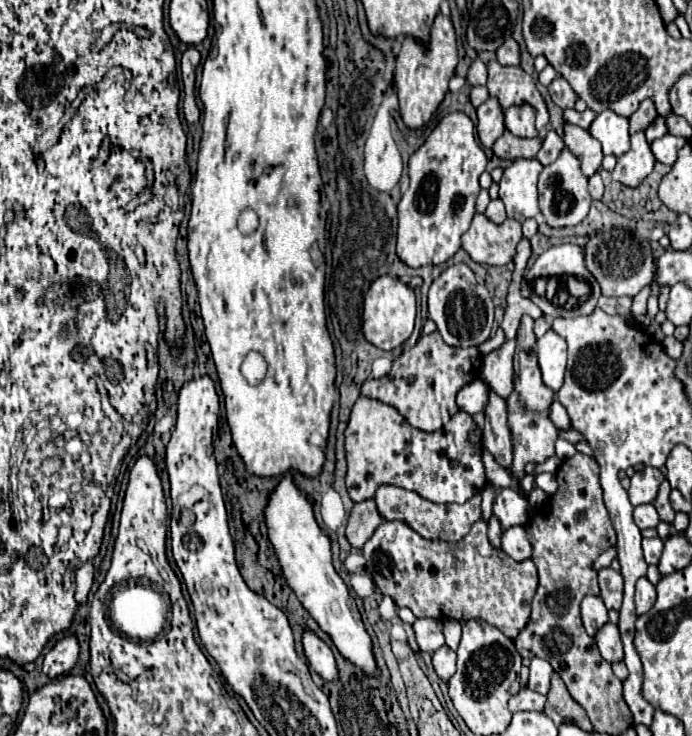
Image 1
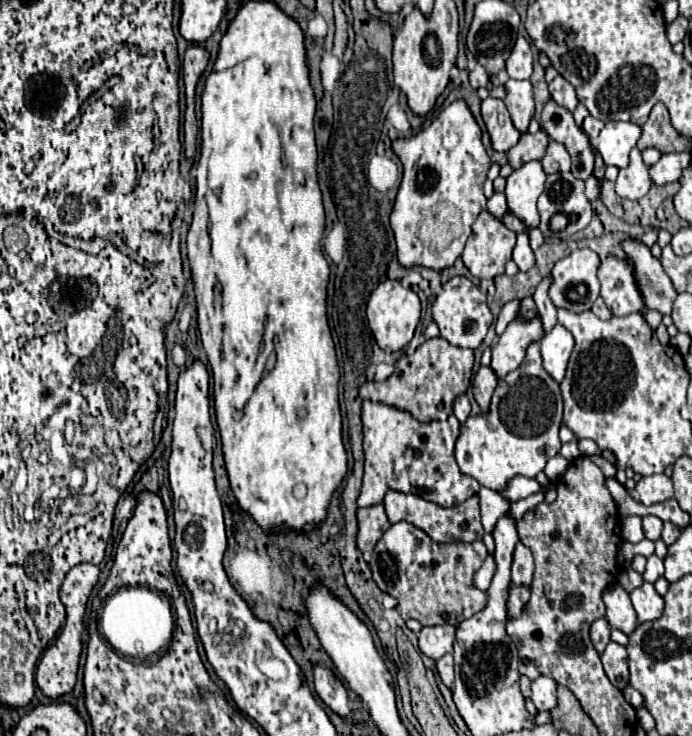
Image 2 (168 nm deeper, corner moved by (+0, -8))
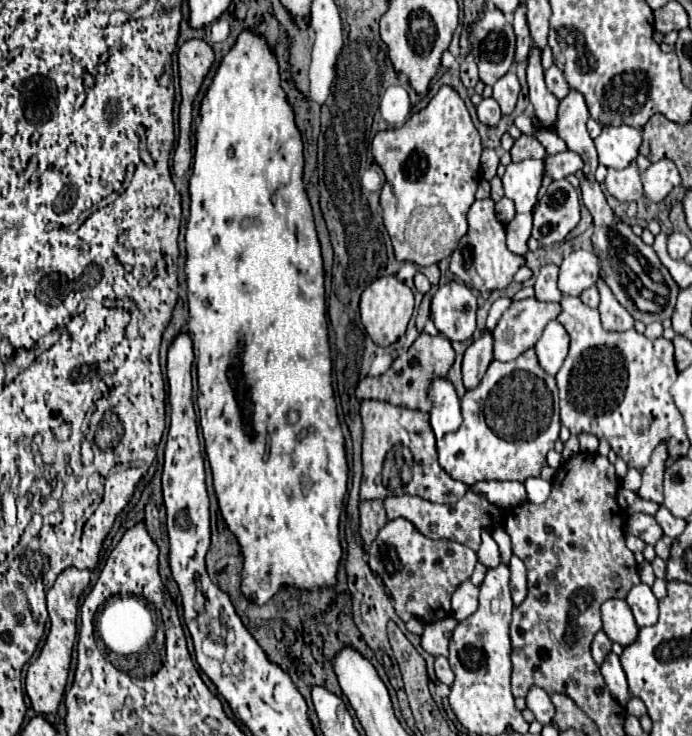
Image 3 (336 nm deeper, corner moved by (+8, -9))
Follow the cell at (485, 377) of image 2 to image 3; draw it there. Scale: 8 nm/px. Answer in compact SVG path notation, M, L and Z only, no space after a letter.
M482 330L482 334L466 348L462 358L462 378L466 388L476 388L482 380L488 364L492 362L492 332Z

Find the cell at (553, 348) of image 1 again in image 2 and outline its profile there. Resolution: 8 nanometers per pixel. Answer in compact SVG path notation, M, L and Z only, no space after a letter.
M556 325L540 341L542 365L552 375L552 379L556 383L560 383L564 379L566 363L568 363L568 357L572 353L572 347L574 347L574 339L562 325Z

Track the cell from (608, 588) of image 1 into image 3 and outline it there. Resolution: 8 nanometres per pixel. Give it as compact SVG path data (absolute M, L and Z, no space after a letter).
M612 598L602 604L602 624L606 636L620 646L630 646L638 638L638 626L624 600Z

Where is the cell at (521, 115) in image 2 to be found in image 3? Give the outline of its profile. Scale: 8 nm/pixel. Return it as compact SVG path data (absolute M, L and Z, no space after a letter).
M510 70L492 88L494 88L494 100L500 104L502 114L510 114L516 106L518 94L520 94L520 82L516 78L516 72Z

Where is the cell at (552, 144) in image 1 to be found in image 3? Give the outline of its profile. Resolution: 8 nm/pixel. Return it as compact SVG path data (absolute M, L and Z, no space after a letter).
M566 150L562 154L546 156L544 164L546 164L546 178L544 178L544 186L542 188L546 188L552 180L560 180L560 178L566 178L568 174L576 174L584 166L580 154L570 152L570 150Z

